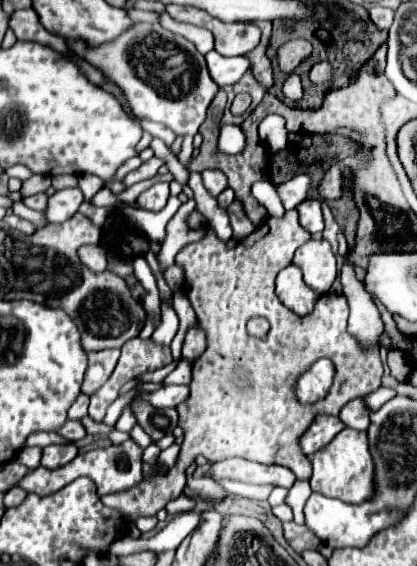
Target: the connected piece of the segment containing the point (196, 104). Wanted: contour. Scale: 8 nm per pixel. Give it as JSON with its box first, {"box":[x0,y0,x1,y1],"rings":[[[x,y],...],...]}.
{"box":[67,24,219,164],"rings":[[[135,24],[117,40],[103,44],[101,48],[87,48],[83,42],[67,42],[67,46],[107,74],[107,78],[123,90],[137,118],[165,124],[183,138],[183,164],[191,158],[193,136],[203,124],[205,112],[219,92],[219,86],[211,80],[203,54],[199,54],[189,40],[159,24]]]}

